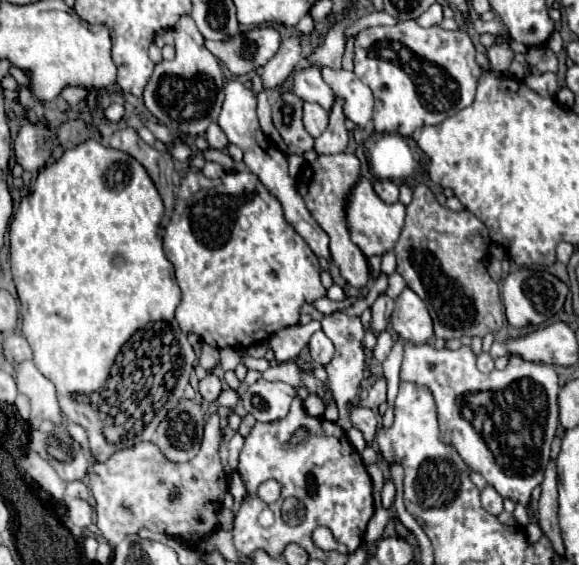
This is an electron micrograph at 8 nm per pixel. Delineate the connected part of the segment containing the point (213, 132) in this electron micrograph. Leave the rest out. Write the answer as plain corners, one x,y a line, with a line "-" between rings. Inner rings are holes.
210,123
210,127
208,127
208,131
206,131
206,141
208,141
208,145
212,147
212,149
226,149
228,147
228,139
226,139
226,135
224,135
224,131
216,125
216,123

